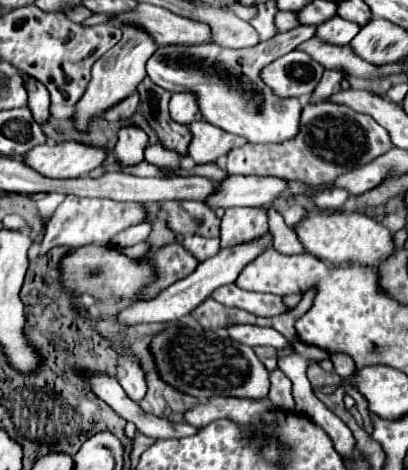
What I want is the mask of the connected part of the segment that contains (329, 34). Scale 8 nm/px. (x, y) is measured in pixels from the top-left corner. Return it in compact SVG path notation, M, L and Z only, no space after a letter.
M332 17L320 25L320 33L316 33L316 37L324 39L328 43L334 43L334 45L348 45L360 29L362 27L354 21L348 21L342 17Z

